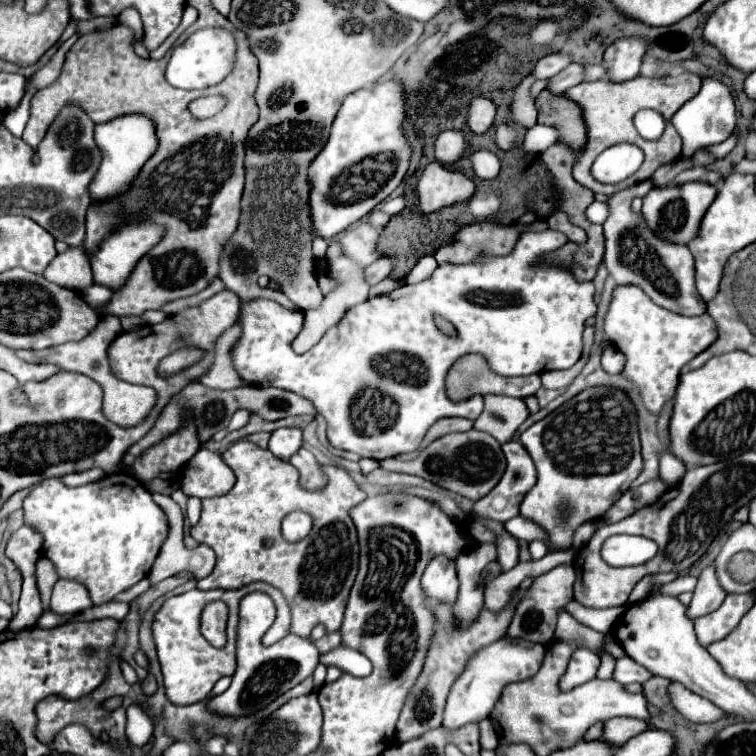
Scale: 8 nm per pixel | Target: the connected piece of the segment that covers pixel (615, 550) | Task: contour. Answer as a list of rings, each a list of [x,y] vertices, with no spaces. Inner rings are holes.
[[[627,534],[615,536],[615,542],[607,538],[601,548],[601,556],[609,566],[637,566],[651,560],[655,552],[657,548],[653,540],[647,540],[643,536],[627,536]]]

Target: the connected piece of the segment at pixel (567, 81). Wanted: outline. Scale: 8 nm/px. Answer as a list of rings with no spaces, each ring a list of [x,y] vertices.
[[[573,62],[563,72],[559,72],[557,76],[553,76],[547,88],[551,88],[551,92],[565,92],[567,88],[571,88],[575,84],[581,84],[583,76],[585,76],[585,66]]]

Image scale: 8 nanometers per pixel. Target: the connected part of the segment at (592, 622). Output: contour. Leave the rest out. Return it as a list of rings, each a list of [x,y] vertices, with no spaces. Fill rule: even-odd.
[[[569,602],[565,606],[565,610],[581,624],[601,632],[601,634],[607,634],[613,626],[613,622],[623,614],[623,606],[619,608],[605,608],[605,610],[593,610],[593,608],[587,608],[587,606],[581,606],[579,602]]]

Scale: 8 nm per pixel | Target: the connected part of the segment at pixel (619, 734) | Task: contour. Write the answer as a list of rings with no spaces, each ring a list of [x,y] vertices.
[[[611,718],[605,722],[605,728],[607,730],[603,732],[603,740],[613,746],[621,746],[631,736],[645,732],[649,728],[649,724],[645,720],[637,720],[637,718]]]

